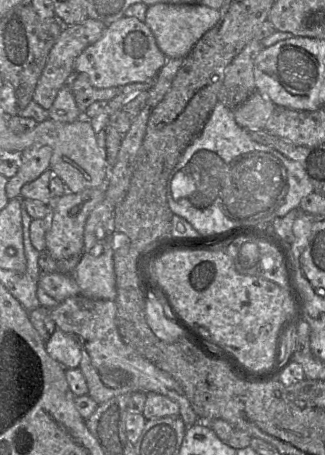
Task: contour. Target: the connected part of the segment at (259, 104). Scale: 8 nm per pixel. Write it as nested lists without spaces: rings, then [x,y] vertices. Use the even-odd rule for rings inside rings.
[[[255,91],[245,102],[233,110],[235,121],[246,130],[265,129],[276,106]]]

